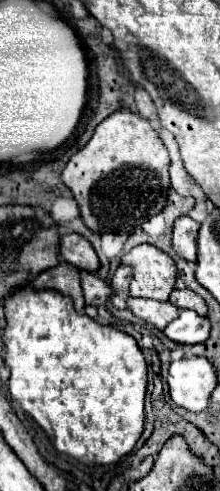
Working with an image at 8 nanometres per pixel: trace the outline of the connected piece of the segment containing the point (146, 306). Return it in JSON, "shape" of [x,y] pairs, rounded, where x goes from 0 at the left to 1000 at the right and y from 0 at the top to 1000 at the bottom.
{"shape":[[[582,607],[573,619],[582,619],[582,631],[609,644],[700,660],[718,672],[745,672],[755,660],[773,652],[791,652],[809,644],[809,635],[818,635],[773,615],[709,615],[709,611],[664,611],[664,607]]]}

